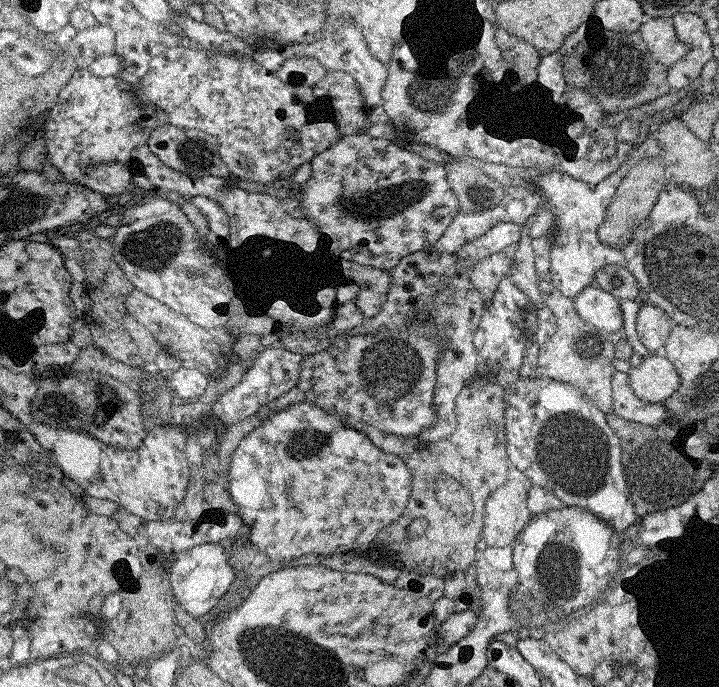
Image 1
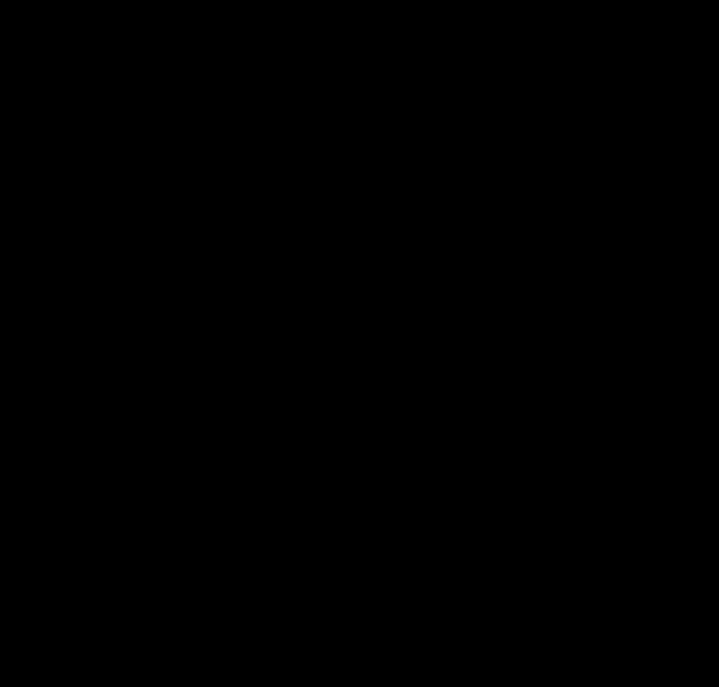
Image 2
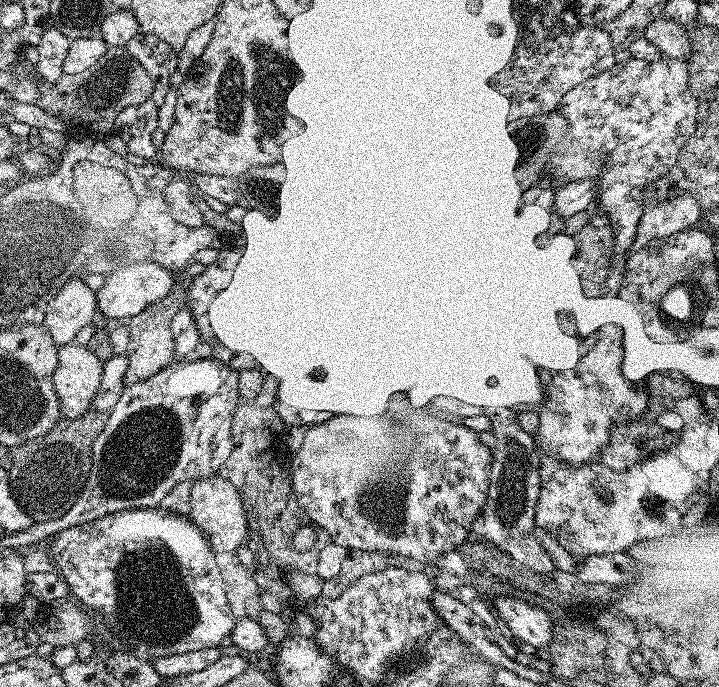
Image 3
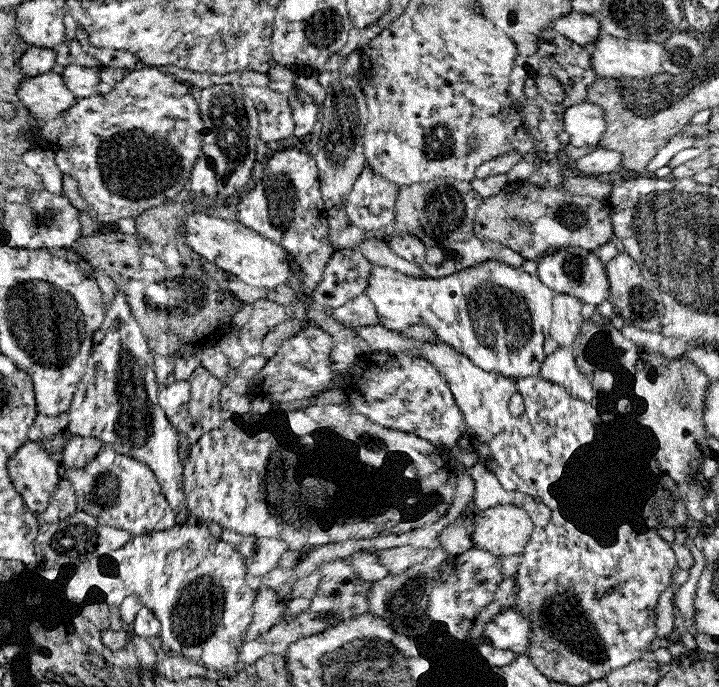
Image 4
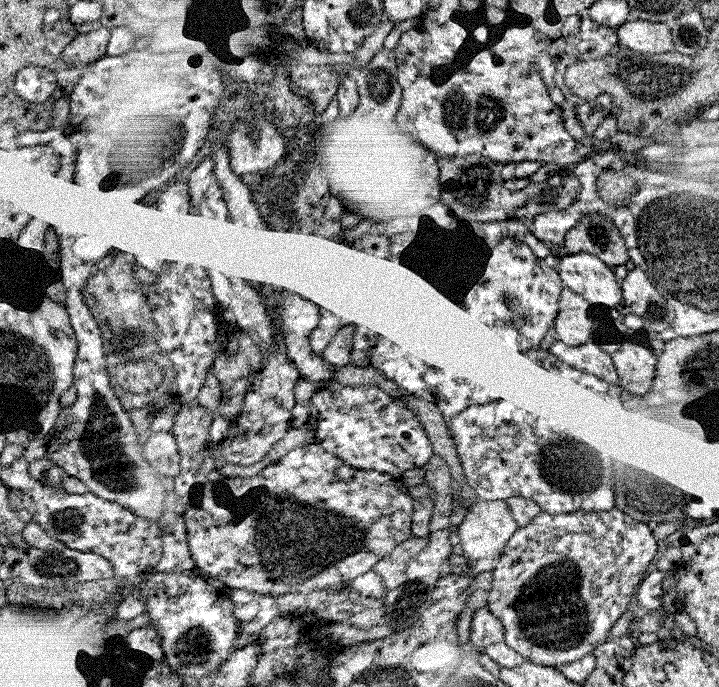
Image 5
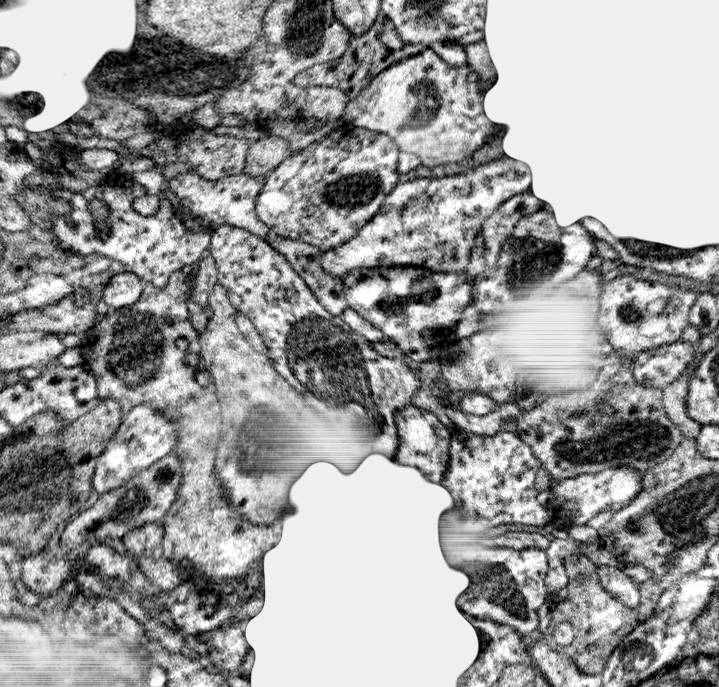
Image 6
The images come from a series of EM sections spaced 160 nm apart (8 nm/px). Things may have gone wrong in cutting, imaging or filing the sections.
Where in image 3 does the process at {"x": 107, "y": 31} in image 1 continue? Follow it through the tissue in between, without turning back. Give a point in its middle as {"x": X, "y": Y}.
{"x": 669, "y": 37}

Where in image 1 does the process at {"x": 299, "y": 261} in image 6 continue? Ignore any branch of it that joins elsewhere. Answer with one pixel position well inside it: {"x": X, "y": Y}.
{"x": 375, "y": 281}

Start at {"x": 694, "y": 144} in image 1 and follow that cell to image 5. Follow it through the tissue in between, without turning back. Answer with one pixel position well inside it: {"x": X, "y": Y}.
{"x": 613, "y": 189}

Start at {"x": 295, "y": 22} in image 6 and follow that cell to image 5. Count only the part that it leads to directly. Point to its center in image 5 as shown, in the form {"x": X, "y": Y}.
{"x": 471, "y": 87}

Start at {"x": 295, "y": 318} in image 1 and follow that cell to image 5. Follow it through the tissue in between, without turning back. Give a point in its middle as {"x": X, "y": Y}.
{"x": 299, "y": 317}

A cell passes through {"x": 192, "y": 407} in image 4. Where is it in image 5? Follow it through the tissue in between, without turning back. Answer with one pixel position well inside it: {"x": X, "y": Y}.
{"x": 142, "y": 376}

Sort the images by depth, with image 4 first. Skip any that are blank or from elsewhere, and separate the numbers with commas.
4, 5, 3, 1, 6

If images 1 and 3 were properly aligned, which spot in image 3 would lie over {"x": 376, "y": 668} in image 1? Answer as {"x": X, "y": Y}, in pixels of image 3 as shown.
{"x": 336, "y": 678}

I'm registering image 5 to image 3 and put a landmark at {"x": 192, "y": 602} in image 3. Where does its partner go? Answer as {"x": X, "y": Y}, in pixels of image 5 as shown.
{"x": 521, "y": 598}

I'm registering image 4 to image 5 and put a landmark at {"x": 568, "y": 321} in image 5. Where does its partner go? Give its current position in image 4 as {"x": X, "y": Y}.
{"x": 559, "y": 328}

